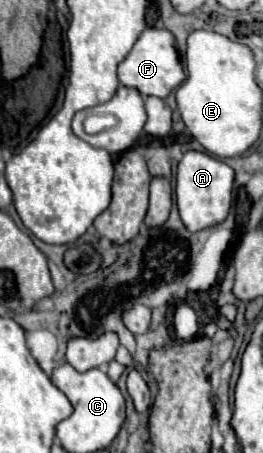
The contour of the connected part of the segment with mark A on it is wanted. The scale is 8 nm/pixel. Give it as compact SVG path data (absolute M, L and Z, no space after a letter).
M186 152L182 156L176 174L176 204L182 222L190 228L190 232L200 232L226 220L232 202L232 184L234 170L228 164L204 152Z

